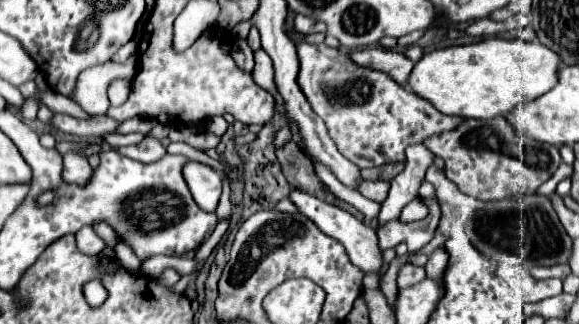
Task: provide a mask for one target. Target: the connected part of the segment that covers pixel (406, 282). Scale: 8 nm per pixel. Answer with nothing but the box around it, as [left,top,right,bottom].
[397,265,427,287]

